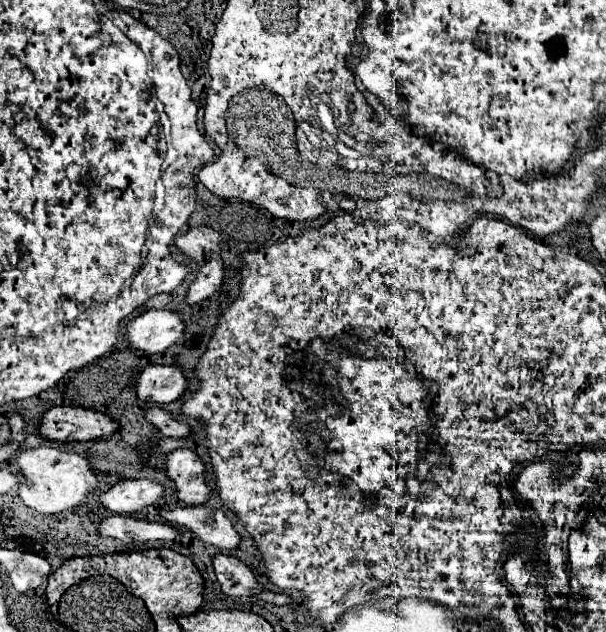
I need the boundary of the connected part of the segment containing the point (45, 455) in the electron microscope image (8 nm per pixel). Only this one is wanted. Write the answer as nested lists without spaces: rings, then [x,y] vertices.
[[[42,445],[36,449],[26,449],[16,457],[16,465],[24,477],[22,485],[18,487],[18,497],[26,507],[42,515],[62,513],[66,509],[78,507],[84,501],[84,495],[94,493],[94,489],[98,487],[98,479],[84,457],[56,447]]]

